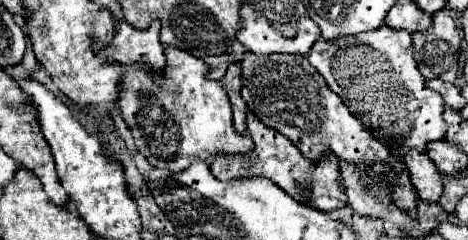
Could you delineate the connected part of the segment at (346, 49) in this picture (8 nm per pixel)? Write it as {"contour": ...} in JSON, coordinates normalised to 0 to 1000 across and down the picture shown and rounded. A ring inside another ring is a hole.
{"contour":[[[816,108],[808,125],[769,133],[761,150],[735,150],[722,167],[679,167],[667,192],[667,217],[658,233],[662,267],[692,317],[701,367],[731,400],[744,458],[786,533],[786,542],[816,542],[816,575],[885,617],[893,633],[910,633],[910,600],[923,583],[949,583],[953,575],[953,517],[944,492],[949,467],[949,417],[936,383],[910,367],[910,333],[893,292],[893,267],[885,250],[885,192],[872,133],[838,125],[829,108]]]}

